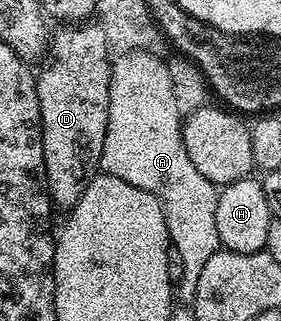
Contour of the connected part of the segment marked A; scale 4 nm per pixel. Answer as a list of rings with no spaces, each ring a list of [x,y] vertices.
[[[127,51],[118,54],[112,60],[113,72],[109,86],[109,120],[107,121],[107,137],[103,137],[103,153],[100,170],[111,177],[119,177],[119,181],[127,181],[127,185],[135,185],[135,189],[143,189],[151,193],[161,202],[161,208],[167,221],[169,242],[179,249],[183,261],[183,277],[176,284],[175,295],[182,304],[192,304],[195,289],[199,285],[199,273],[203,273],[203,265],[216,251],[222,250],[219,241],[219,229],[215,225],[215,205],[219,194],[218,184],[207,181],[199,169],[195,169],[195,161],[187,157],[187,145],[183,141],[183,112],[173,88],[173,78],[169,72],[170,64],[161,60],[160,54],[151,51]]]

